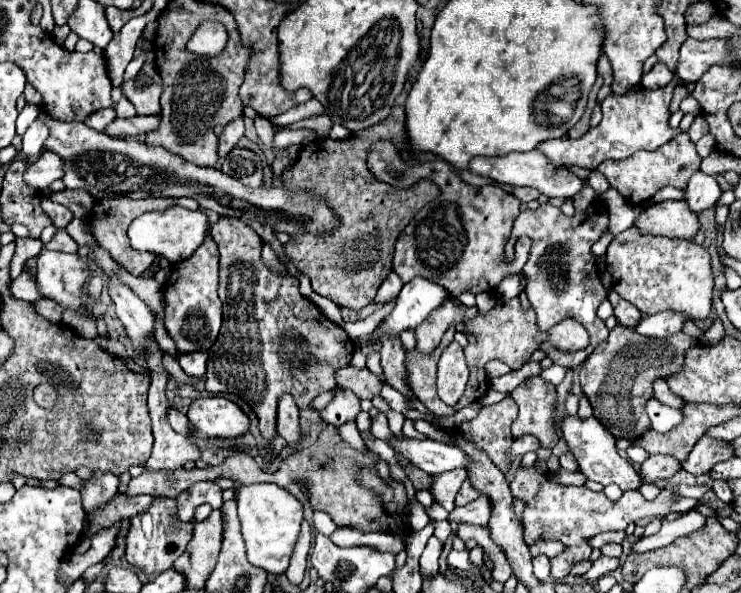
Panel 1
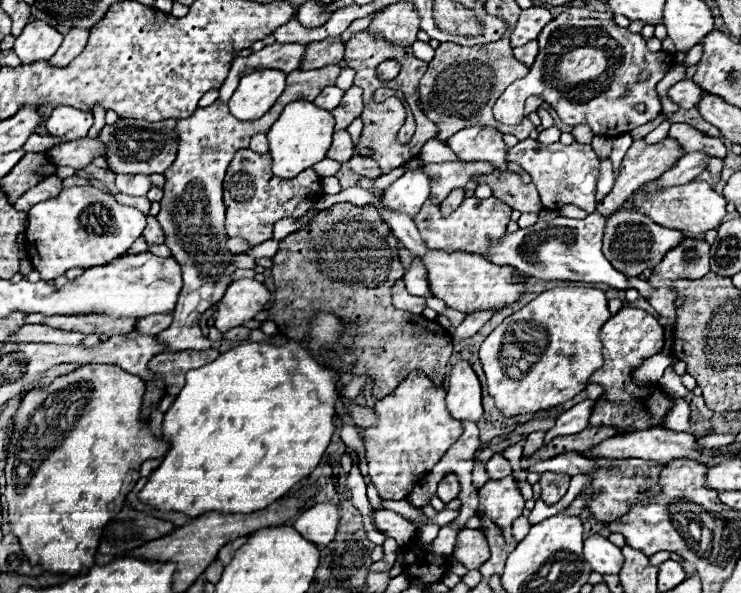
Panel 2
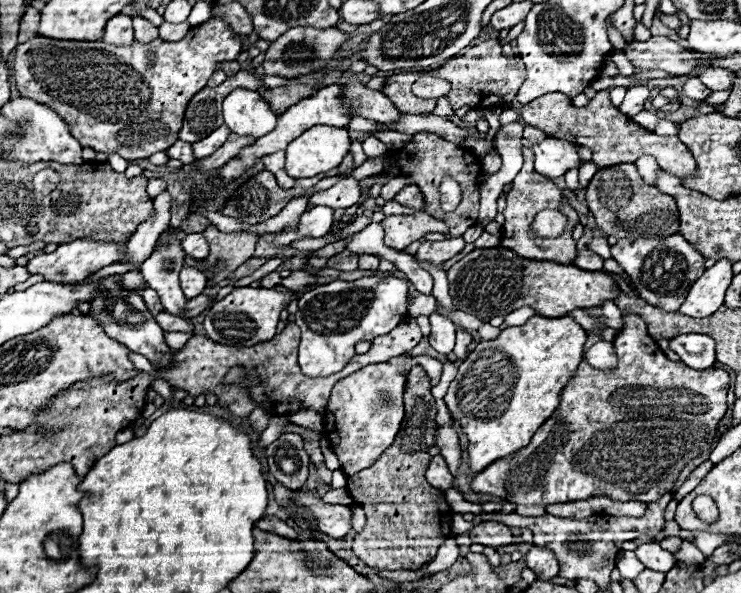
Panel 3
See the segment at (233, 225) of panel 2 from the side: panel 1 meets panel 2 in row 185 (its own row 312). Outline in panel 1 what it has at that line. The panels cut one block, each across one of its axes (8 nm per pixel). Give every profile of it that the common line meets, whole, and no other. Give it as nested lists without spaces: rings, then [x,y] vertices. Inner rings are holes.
[[[220,218],[216,224],[212,224],[210,234],[214,238],[214,242],[220,248],[220,300],[224,304],[224,322],[220,328],[220,334],[214,342],[214,346],[210,348],[210,358],[208,358],[208,372],[206,372],[206,390],[210,392],[232,392],[238,394],[242,400],[246,400],[252,410],[256,412],[256,416],[260,418],[260,432],[266,438],[272,438],[276,432],[276,406],[278,406],[278,398],[284,392],[292,392],[292,396],[296,398],[298,408],[308,410],[312,408],[312,400],[326,392],[336,388],[336,370],[344,368],[350,364],[352,354],[354,354],[354,344],[348,338],[348,334],[336,326],[334,322],[330,322],[318,308],[316,304],[312,304],[310,300],[302,298],[300,294],[300,282],[296,276],[276,276],[272,274],[260,258],[260,250],[264,246],[262,238],[242,220],[228,220],[228,218]],[[288,332],[290,336],[300,336],[306,338],[310,348],[310,354],[314,358],[316,364],[312,364],[308,370],[300,372],[300,374],[288,374],[288,370],[282,364],[280,358],[280,346],[282,346],[282,334]]]

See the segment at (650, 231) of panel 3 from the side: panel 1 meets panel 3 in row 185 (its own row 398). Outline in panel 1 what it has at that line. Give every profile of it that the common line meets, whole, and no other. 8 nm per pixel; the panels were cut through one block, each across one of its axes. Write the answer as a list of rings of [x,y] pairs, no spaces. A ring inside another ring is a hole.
[[[618,324],[610,332],[608,342],[600,344],[592,356],[588,356],[588,360],[582,364],[580,384],[594,408],[594,416],[614,438],[634,442],[650,428],[644,404],[648,398],[652,398],[652,380],[676,374],[684,364],[684,352],[692,344],[696,344],[696,340],[684,332],[658,340],[640,336],[632,328]]]

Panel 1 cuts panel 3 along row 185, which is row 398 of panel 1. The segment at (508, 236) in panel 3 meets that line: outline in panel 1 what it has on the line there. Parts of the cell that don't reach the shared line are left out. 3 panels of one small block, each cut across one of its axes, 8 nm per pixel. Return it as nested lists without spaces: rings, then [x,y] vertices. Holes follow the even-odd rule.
[[[534,376],[510,392],[510,398],[518,404],[518,418],[512,422],[512,436],[520,438],[532,434],[540,440],[542,448],[554,448],[558,442],[554,400],[556,388],[550,382]]]

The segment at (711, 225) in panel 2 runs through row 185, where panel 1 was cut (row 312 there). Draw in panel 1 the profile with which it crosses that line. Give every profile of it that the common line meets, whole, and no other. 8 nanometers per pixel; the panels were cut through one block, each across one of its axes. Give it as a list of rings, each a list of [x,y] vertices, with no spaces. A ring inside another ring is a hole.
[[[632,226],[612,240],[606,264],[612,274],[612,288],[644,314],[676,310],[698,320],[706,318],[712,310],[714,276],[710,254],[704,246],[692,240],[648,236]]]

